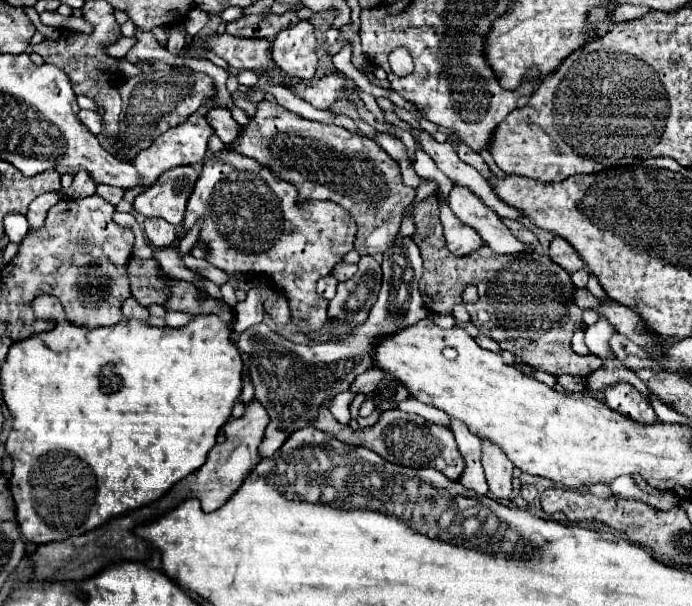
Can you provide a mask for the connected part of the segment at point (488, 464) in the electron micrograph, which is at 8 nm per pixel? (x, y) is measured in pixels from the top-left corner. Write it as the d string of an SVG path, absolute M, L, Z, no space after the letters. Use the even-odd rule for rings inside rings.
M483 440L481 444L481 464L487 476L489 490L497 498L509 498L511 494L511 478L513 478L513 464L507 458L507 454L489 440Z

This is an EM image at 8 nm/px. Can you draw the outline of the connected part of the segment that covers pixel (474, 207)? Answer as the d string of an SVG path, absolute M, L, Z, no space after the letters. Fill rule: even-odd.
M453 186L451 194L449 194L449 206L451 206L453 214L463 224L477 230L477 234L487 242L487 246L495 254L519 254L519 252L533 252L535 250L531 244L519 242L505 228L501 218L491 208L483 206L483 202L467 188Z

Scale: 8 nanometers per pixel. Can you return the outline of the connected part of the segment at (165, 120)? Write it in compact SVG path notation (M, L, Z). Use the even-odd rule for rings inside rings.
M179 66L179 68L165 68L149 74L129 76L121 82L119 94L123 98L123 108L119 116L119 136L115 138L113 154L119 156L121 160L131 162L143 148L151 146L159 134L185 122L193 112L197 112L197 108L207 98L211 98L213 86L207 74Z

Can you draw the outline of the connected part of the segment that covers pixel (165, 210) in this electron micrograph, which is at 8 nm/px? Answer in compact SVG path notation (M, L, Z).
M165 172L151 188L143 190L135 198L133 208L145 218L163 218L179 226L183 222L191 192L193 182L189 182L187 174L183 178L171 178L171 174Z

